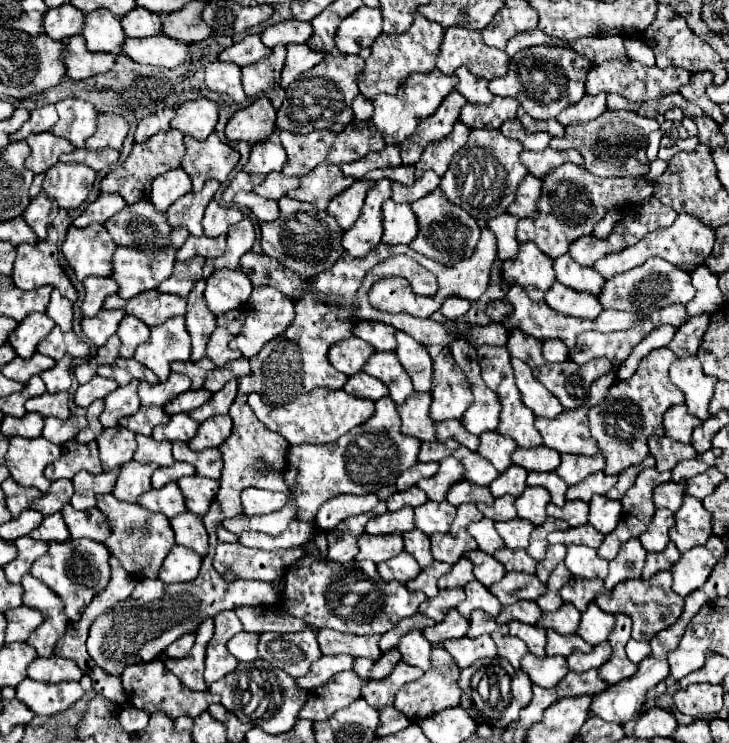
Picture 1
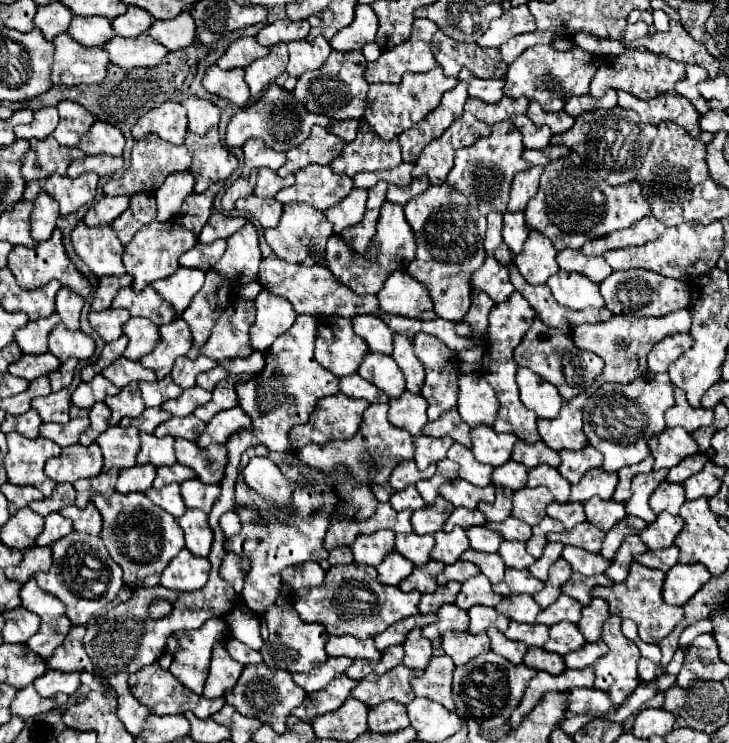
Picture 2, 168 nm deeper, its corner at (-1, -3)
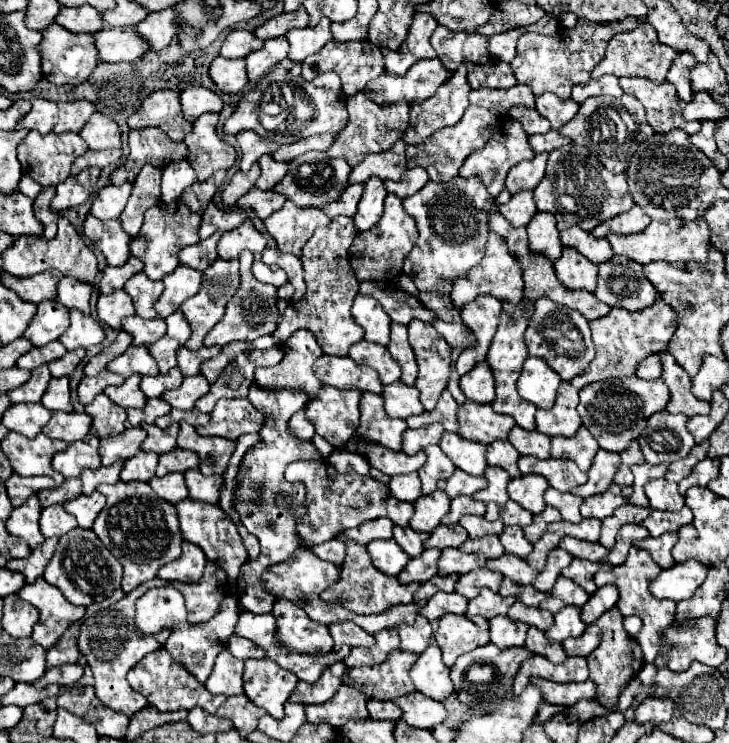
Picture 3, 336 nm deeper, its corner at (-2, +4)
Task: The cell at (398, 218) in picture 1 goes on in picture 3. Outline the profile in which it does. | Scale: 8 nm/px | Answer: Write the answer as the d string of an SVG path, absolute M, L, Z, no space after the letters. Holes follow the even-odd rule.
M388 194L380 222L368 232L358 232L356 240L352 242L352 246L348 250L356 280L364 282L364 280L394 280L394 278L398 278L402 274L400 272L402 262L408 256L408 252L412 250L412 246L416 244L416 240L418 240L416 222L404 210L402 198L398 198L396 194Z

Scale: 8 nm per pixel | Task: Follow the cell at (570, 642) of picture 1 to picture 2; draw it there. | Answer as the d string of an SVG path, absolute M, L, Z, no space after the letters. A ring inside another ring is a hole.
M555 623L551 627L551 637L543 645L543 649L559 655L567 655L569 651L581 649L585 645L583 635L577 631L577 625L573 623Z

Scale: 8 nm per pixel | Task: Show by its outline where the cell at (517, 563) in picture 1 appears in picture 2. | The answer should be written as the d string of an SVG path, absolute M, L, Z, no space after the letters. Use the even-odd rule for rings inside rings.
M503 541L499 547L499 555L503 557L507 567L513 569L527 569L529 565L535 563L535 557L531 557L525 551L525 543L511 543L511 541Z

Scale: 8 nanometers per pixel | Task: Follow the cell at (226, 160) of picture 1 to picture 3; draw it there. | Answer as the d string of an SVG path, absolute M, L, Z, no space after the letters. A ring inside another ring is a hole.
M204 114L184 138L190 150L186 162L192 164L200 182L208 180L218 170L228 170L236 162L236 150L218 138L216 122L218 114Z

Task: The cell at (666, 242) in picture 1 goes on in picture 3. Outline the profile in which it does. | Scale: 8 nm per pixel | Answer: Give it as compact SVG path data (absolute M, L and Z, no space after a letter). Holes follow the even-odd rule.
M704 218L696 222L686 220L672 220L672 222L650 222L644 232L638 232L636 236L608 236L608 242L614 250L614 254L628 256L630 260L636 260L638 264L650 264L650 262L708 262L710 252L710 228Z

